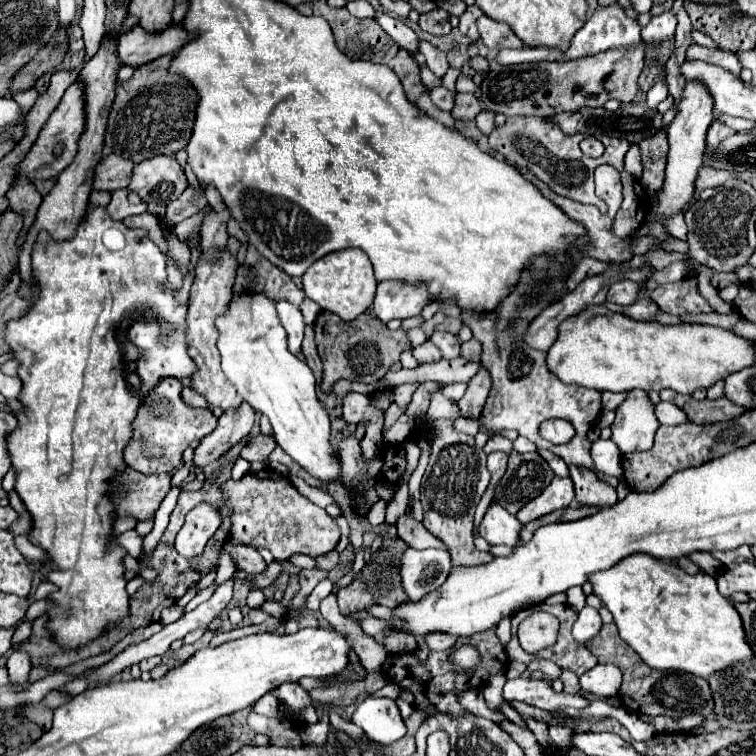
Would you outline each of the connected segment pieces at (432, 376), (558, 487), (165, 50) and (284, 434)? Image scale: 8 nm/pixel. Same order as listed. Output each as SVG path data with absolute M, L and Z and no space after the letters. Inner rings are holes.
M453 358L453 360L439 360L433 364L421 364L413 370L401 368L399 372L387 372L383 378L387 380L387 384L391 384L391 388L407 382L421 384L427 380L451 384L451 382L469 382L477 370L479 370L479 364L473 364L463 358Z
M555 476L553 482L547 486L547 490L541 496L531 500L517 512L517 520L521 524L527 524L535 518L549 514L549 512L567 508L571 504L571 500L573 500L573 482L569 480L569 476L567 478Z
M171 26L161 34L147 34L143 28L131 28L129 32L119 34L117 38L117 58L125 66L139 68L157 56L175 54L189 36L181 26Z
M263 294L257 296L239 296L231 300L229 310L217 320L219 328L219 352L221 352L221 368L231 384L237 388L239 396L249 402L257 412L265 414L273 426L273 434L277 444L289 454L295 462L299 462L311 476L317 480L335 480L341 474L341 466L337 462L337 454L329 444L329 414L321 408L315 396L315 378L311 368L297 356L287 350L287 334L279 324L275 304Z

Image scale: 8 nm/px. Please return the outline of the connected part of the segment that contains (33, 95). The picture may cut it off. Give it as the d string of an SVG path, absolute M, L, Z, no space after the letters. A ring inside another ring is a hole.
M34 87L24 92L12 94L12 98L19 104L19 106L21 106L21 111L23 112L23 116L21 117L21 120L17 122L17 124L21 124L24 122L25 116L34 106L38 95L38 91Z

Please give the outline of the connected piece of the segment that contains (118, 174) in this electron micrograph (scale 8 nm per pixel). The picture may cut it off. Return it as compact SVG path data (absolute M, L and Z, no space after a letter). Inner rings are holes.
M111 154L95 166L95 176L93 176L91 188L93 190L107 190L107 192L113 192L117 188L127 188L131 172L133 172L131 160Z

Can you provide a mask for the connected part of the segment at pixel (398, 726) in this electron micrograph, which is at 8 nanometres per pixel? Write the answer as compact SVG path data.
M365 698L357 706L353 722L363 728L369 740L383 746L389 746L405 736L405 722L399 714L395 700L391 698Z

